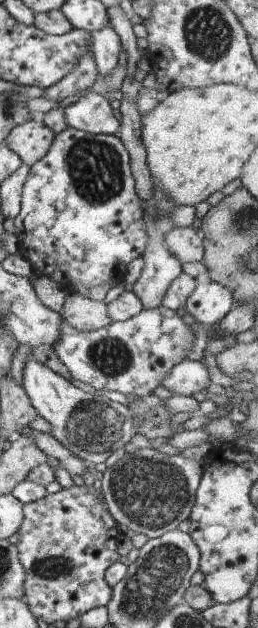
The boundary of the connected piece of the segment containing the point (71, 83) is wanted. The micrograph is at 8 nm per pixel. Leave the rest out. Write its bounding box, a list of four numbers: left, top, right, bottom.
[43,51,100,102]

